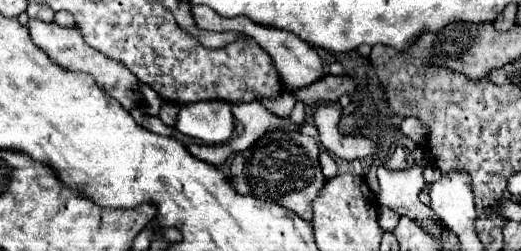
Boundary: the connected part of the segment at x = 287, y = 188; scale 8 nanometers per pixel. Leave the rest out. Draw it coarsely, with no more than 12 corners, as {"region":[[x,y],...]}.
{"region":[[267,133],[233,157],[241,195],[311,221],[319,143]]}

